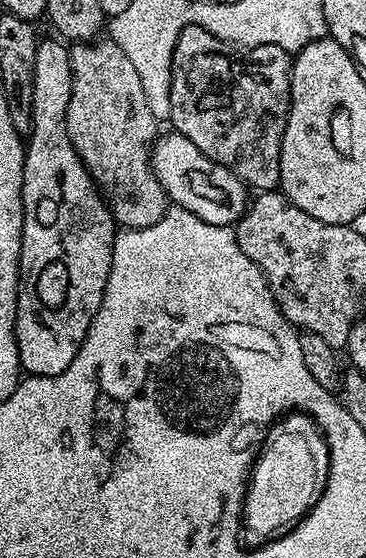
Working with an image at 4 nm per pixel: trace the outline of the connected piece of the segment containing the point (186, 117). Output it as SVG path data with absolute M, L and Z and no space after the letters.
M200 26L184 27L180 31L178 41L174 45L174 53L172 54L172 80L170 81L170 89L168 90L170 113L167 118L176 126L173 127L175 134L194 141L198 145L198 149L202 149L202 153L206 153L206 157L210 157L210 161L214 161L218 165L230 169L249 188L255 189L257 192L277 190L280 186L280 150L282 149L282 137L288 124L288 110L290 109L290 101L292 100L292 61L293 56L286 49L282 49L278 45L258 45L257 47L247 49L237 49L235 46L224 43L218 37L214 37L208 30L204 30Z

